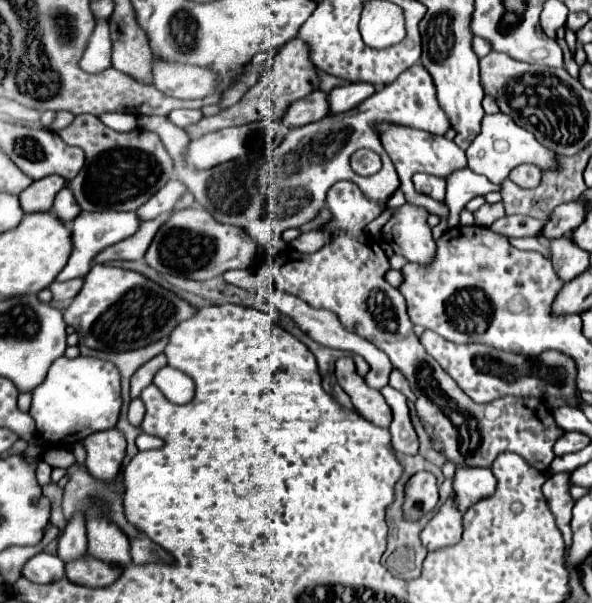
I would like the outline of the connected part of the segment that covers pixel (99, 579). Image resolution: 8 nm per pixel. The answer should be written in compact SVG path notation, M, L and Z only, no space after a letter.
M84 557L84 561L76 561L76 565L66 565L68 579L76 585L84 587L106 587L112 585L122 569L116 569L114 565L104 565L102 561L96 561L94 557Z

